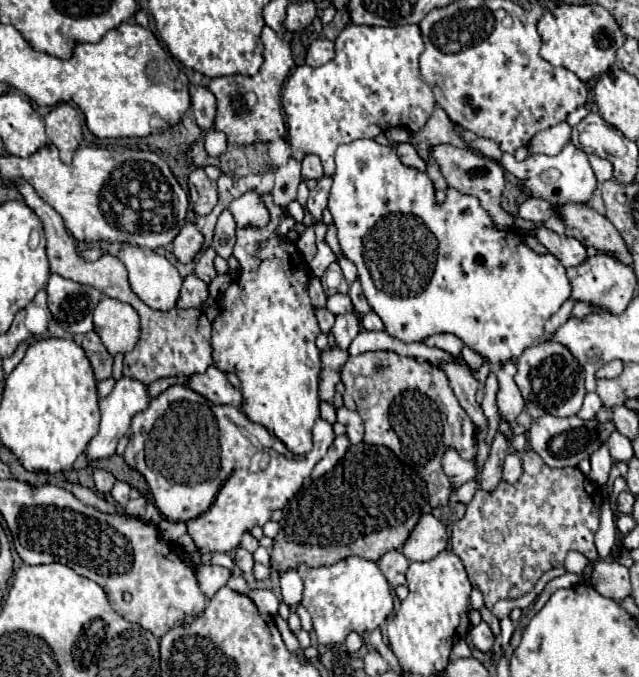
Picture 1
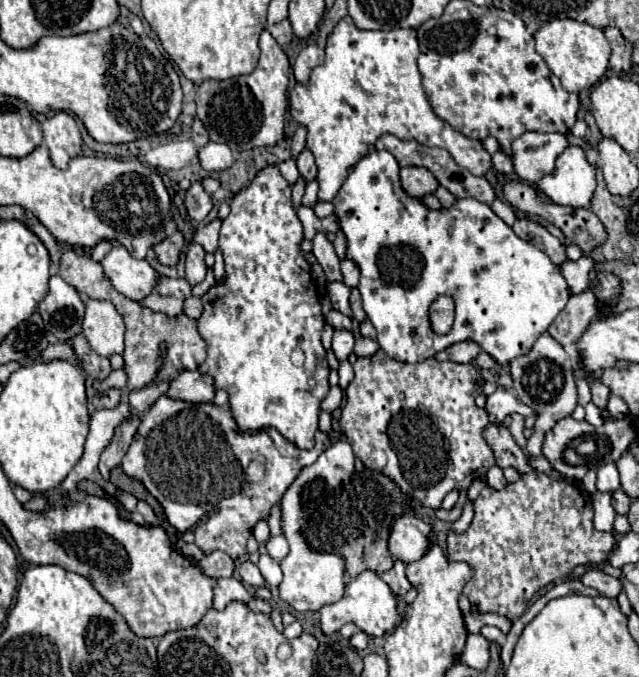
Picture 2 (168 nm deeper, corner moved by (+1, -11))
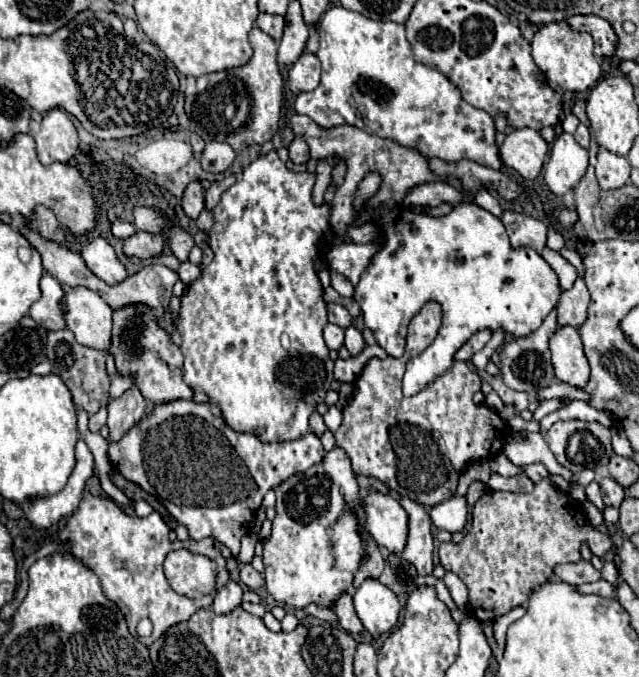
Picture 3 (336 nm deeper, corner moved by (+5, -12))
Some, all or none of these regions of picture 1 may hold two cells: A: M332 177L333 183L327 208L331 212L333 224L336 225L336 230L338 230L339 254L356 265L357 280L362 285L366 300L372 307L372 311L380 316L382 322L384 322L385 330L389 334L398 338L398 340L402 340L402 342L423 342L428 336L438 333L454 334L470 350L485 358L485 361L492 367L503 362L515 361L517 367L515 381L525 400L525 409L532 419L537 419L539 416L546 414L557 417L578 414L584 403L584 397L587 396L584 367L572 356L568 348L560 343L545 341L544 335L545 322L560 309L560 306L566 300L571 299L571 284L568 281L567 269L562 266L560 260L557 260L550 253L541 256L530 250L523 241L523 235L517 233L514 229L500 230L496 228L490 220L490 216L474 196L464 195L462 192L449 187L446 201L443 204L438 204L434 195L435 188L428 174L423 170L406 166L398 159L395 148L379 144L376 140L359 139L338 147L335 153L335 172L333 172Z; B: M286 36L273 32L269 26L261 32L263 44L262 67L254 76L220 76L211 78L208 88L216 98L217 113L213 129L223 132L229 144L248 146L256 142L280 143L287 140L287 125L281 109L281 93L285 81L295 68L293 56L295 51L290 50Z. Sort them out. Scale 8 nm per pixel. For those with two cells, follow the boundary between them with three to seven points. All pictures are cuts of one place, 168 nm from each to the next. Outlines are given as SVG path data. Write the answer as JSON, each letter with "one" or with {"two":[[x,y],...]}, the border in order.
{"A":{"two":[[544,341],[530,345],[515,361]]},"B":"one"}

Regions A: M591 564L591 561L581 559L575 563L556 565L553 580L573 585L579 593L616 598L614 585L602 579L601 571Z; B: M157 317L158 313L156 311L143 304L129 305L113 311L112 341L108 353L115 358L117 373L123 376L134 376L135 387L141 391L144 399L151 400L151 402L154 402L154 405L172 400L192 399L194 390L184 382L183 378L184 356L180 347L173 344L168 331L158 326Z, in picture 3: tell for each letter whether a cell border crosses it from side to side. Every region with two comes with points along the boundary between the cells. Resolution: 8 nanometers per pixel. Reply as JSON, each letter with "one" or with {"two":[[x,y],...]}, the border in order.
{"A":{"two":[[601,579],[587,582],[574,586]]},"B":"one"}

